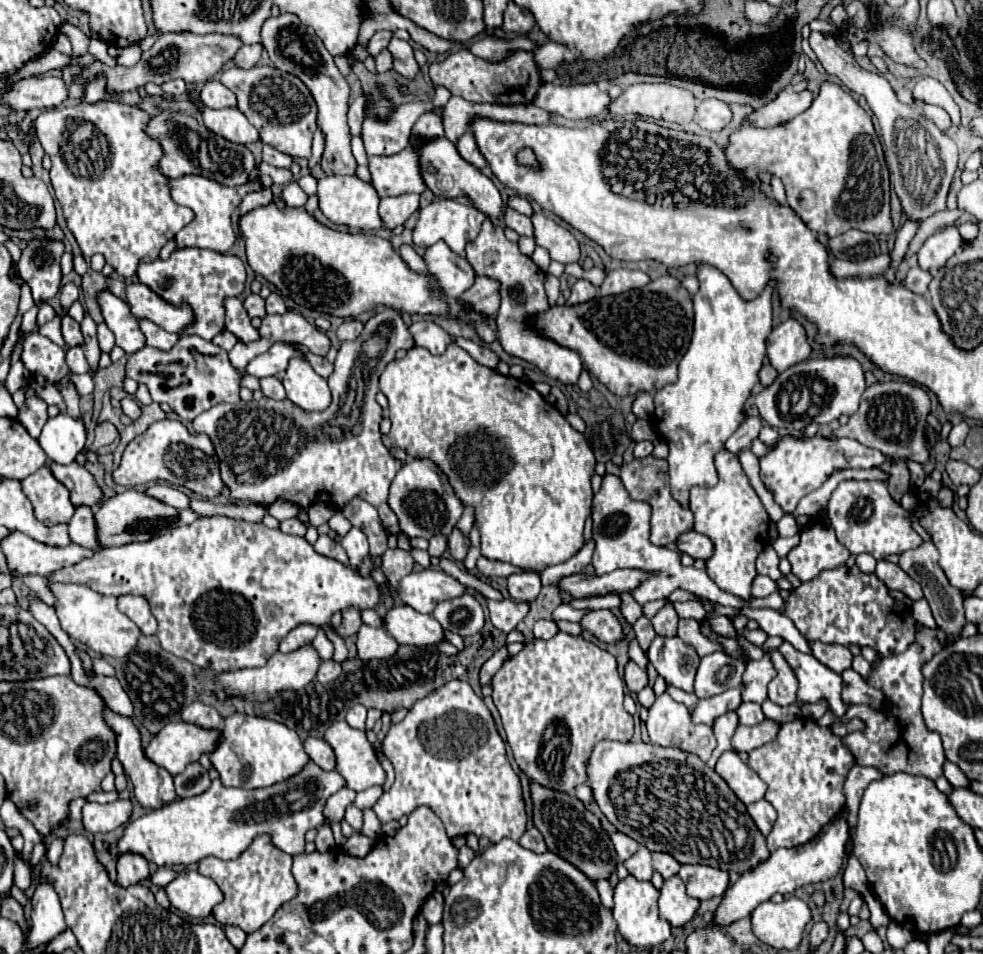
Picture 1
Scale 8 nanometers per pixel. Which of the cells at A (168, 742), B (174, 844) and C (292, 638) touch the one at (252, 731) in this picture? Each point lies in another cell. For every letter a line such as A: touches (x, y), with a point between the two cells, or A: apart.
A: touches (218, 742)
B: touches (263, 787)
C: apart

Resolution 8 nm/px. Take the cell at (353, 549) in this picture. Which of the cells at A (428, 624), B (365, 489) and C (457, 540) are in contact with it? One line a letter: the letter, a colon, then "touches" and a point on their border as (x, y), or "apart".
A: apart
B: apart
C: apart

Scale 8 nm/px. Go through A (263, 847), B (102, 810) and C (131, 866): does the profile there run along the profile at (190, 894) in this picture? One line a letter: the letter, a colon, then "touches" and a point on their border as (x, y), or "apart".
A: touches (216, 885)
B: apart
C: apart

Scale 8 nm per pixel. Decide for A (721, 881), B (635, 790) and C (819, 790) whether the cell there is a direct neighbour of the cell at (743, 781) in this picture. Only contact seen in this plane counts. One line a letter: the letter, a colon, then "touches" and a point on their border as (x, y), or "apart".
A: apart
B: touches (729, 787)
C: touches (759, 777)

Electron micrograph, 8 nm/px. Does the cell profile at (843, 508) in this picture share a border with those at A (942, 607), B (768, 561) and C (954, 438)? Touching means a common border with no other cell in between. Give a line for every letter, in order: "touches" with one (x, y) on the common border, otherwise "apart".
A: touches (912, 549)
B: apart
C: apart

